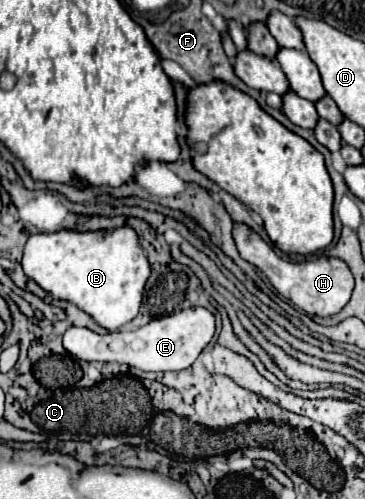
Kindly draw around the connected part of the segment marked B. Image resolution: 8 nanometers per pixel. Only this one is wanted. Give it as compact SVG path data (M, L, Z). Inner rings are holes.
M131 227L91 233L57 231L31 235L23 251L23 271L49 295L77 305L107 331L117 331L135 319L143 301L145 281L151 273L137 233Z

